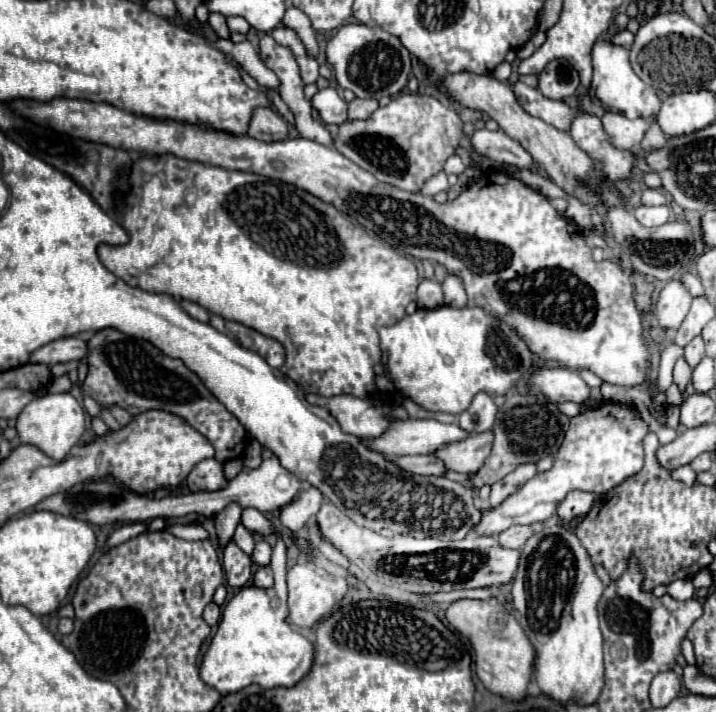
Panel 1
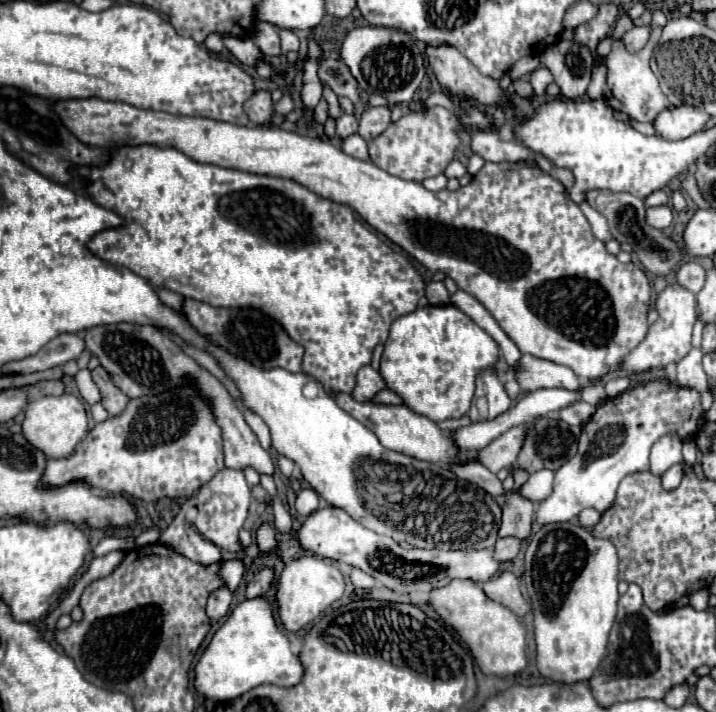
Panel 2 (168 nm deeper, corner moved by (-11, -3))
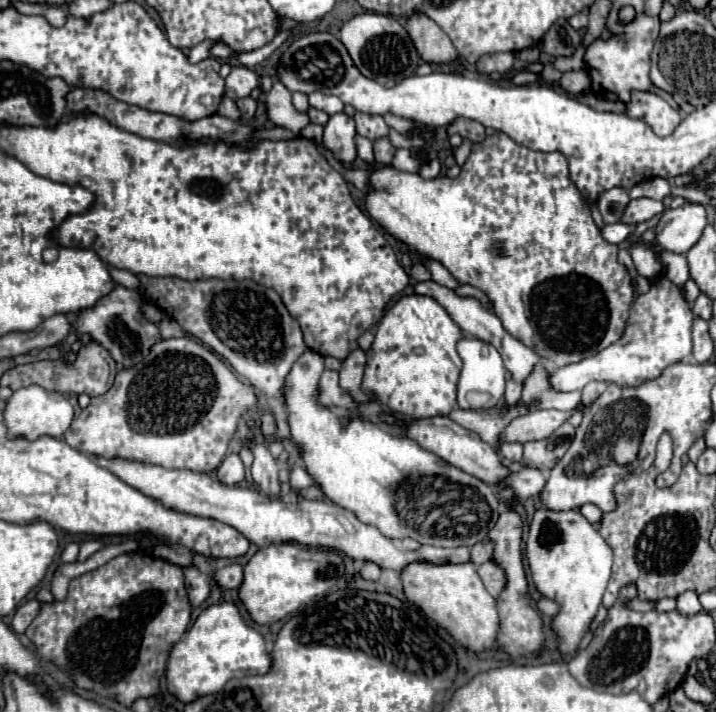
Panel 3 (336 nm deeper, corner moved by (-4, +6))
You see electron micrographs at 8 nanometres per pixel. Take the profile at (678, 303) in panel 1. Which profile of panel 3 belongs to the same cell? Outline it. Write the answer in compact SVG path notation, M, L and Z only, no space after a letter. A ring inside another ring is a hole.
M661 276L651 284L651 290L645 296L637 296L637 300L633 302L629 324L621 340L607 346L593 358L585 358L579 364L569 364L553 370L549 376L549 384L555 392L573 392L581 390L591 380L637 386L643 380L657 378L663 368L691 354L691 326L693 314L689 310L689 304L685 302L683 290L675 286L667 276Z

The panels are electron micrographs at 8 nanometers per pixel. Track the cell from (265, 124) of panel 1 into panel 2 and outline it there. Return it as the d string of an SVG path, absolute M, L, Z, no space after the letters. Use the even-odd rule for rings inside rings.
M254 91L252 97L244 103L244 111L248 113L254 125L266 125L274 113L274 103L268 91Z

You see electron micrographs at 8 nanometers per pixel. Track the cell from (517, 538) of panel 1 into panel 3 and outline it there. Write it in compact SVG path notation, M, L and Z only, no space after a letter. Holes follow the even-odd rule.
M485 540L485 542L479 542L471 548L471 562L473 564L483 564L491 558L493 558L493 542Z

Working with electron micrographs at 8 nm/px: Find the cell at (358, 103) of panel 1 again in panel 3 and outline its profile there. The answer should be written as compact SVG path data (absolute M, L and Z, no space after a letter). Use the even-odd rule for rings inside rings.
M355 112L355 124L357 124L357 134L369 138L369 140L377 140L389 134L389 126L385 124L383 116L375 116L375 114L365 114L365 112Z

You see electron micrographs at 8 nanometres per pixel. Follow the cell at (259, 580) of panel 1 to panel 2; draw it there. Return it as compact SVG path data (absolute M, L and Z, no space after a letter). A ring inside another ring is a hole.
M264 569L264 571L260 571L260 573L246 585L246 597L248 597L248 599L252 599L252 597L260 597L264 591L268 591L268 587L272 585L272 579L274 579L272 569Z

